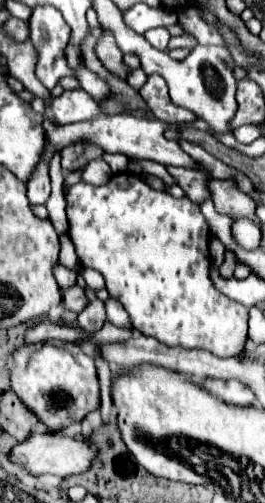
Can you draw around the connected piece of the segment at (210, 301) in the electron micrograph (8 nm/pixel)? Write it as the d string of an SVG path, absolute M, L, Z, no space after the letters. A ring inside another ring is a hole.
M121 172L121 174L113 174L109 178L107 184L103 186L93 186L93 184L87 184L87 182L79 182L79 184L73 184L73 186L65 186L63 190L65 194L65 212L67 212L67 220L69 220L69 238L73 240L75 244L75 250L77 250L77 256L81 260L81 266L85 268L93 268L97 270L105 282L107 282L107 290L111 294L111 298L117 298L123 308L127 310L131 322L133 322L133 328L139 330L141 334L145 336L153 336L157 338L159 342L167 344L167 346L183 346L183 348L201 348L201 350L207 350L219 358L231 358L235 354L239 354L243 350L243 342L247 340L247 320L249 320L249 310L223 296L221 292L215 290L211 278L209 278L209 266L211 266L211 260L209 260L209 224L205 220L205 216L201 214L201 208L197 204L193 204L191 200L187 198L173 198L171 194L163 192L163 190L153 190L149 184L143 182L141 176L133 174L133 172Z

